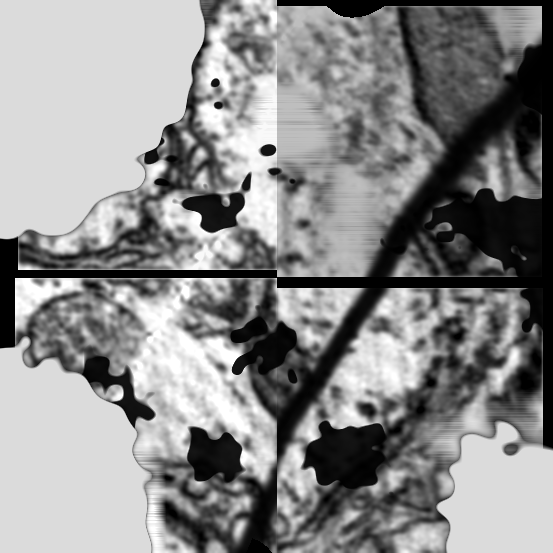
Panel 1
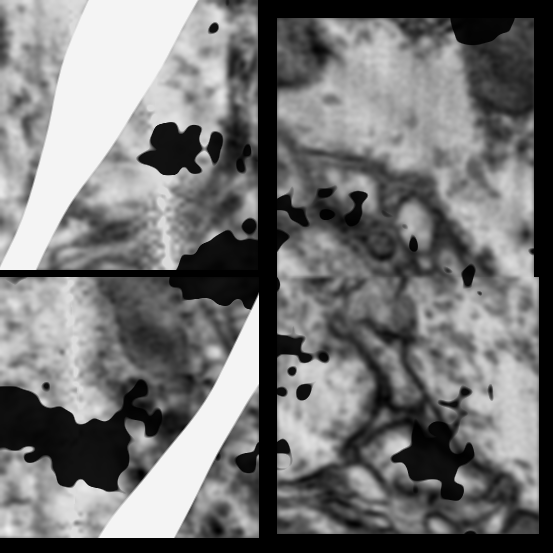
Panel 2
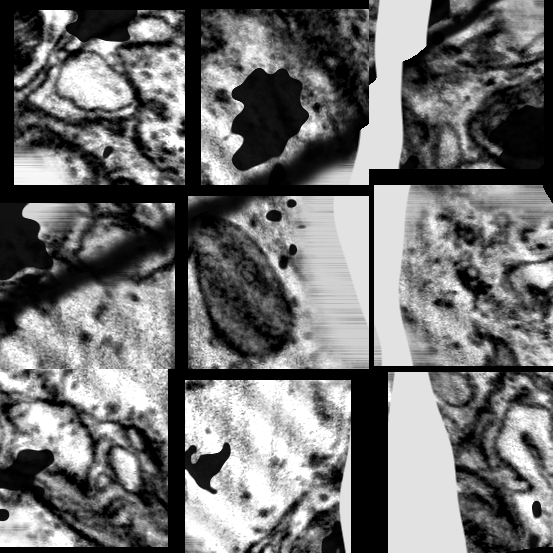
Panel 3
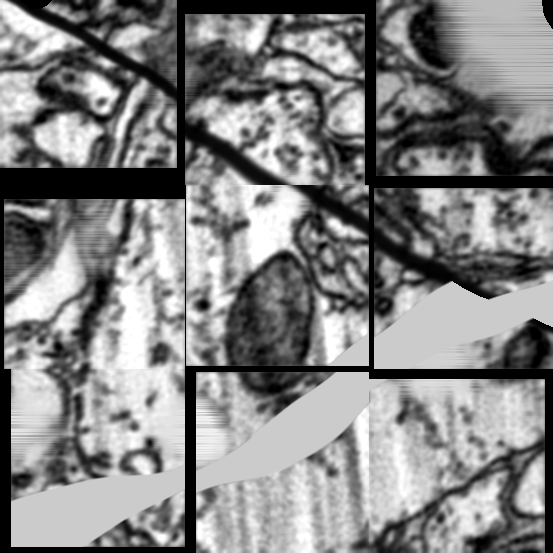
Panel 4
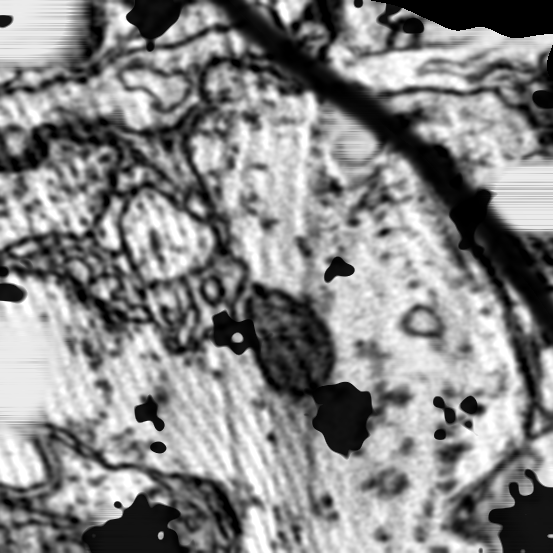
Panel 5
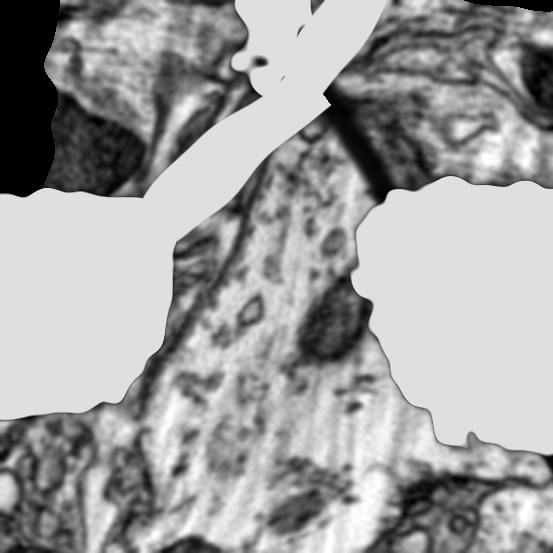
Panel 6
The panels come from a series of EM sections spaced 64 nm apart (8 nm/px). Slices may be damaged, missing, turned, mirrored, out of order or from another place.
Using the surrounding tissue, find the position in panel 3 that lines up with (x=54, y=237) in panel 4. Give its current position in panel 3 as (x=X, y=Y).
(x=459, y=115)

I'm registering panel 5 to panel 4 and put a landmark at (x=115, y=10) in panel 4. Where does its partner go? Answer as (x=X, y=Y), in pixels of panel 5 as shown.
(x=335, y=40)

